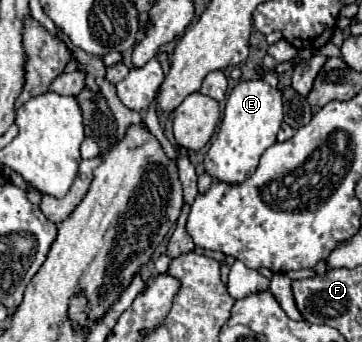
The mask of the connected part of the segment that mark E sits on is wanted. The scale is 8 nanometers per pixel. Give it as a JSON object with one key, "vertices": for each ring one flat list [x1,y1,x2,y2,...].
{"vertices":[[264,80,240,82,228,96,218,138,206,152,204,158,206,174,210,174,218,182,242,184,246,178,250,178,250,174,254,174,264,150,276,142,282,118,284,108,282,108,282,94,278,88,272,88]]}

